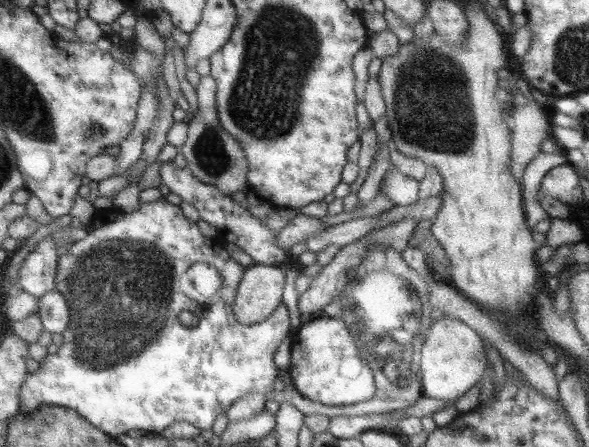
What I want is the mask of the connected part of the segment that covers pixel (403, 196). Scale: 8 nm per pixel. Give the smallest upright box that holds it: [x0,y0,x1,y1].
[378,165,419,206]

